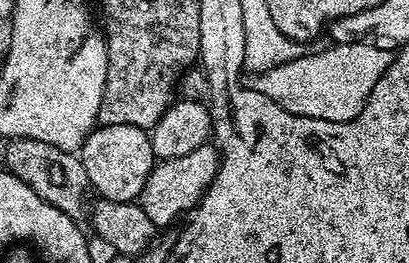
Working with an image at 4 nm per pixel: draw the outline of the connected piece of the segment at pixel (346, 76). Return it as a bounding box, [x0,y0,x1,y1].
[246,40,389,122]

